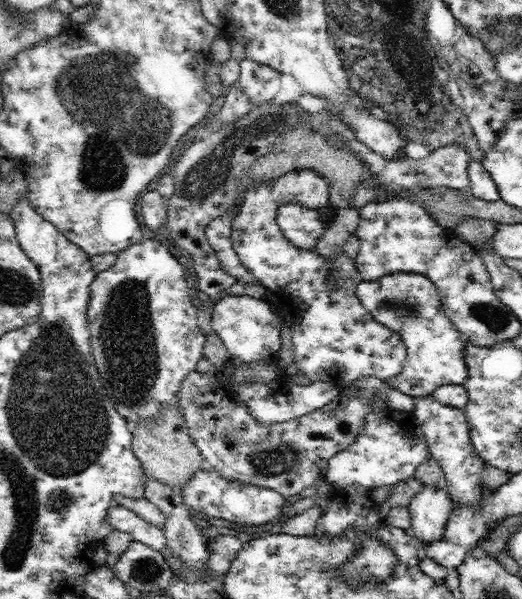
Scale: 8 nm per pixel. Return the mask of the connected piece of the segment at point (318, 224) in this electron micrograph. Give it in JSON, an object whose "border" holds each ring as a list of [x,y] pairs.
{"border":[[[288,201],[278,205],[276,222],[288,243],[312,250],[333,220],[336,207],[330,205],[327,210],[332,210],[332,217],[324,209],[316,210]]]}

